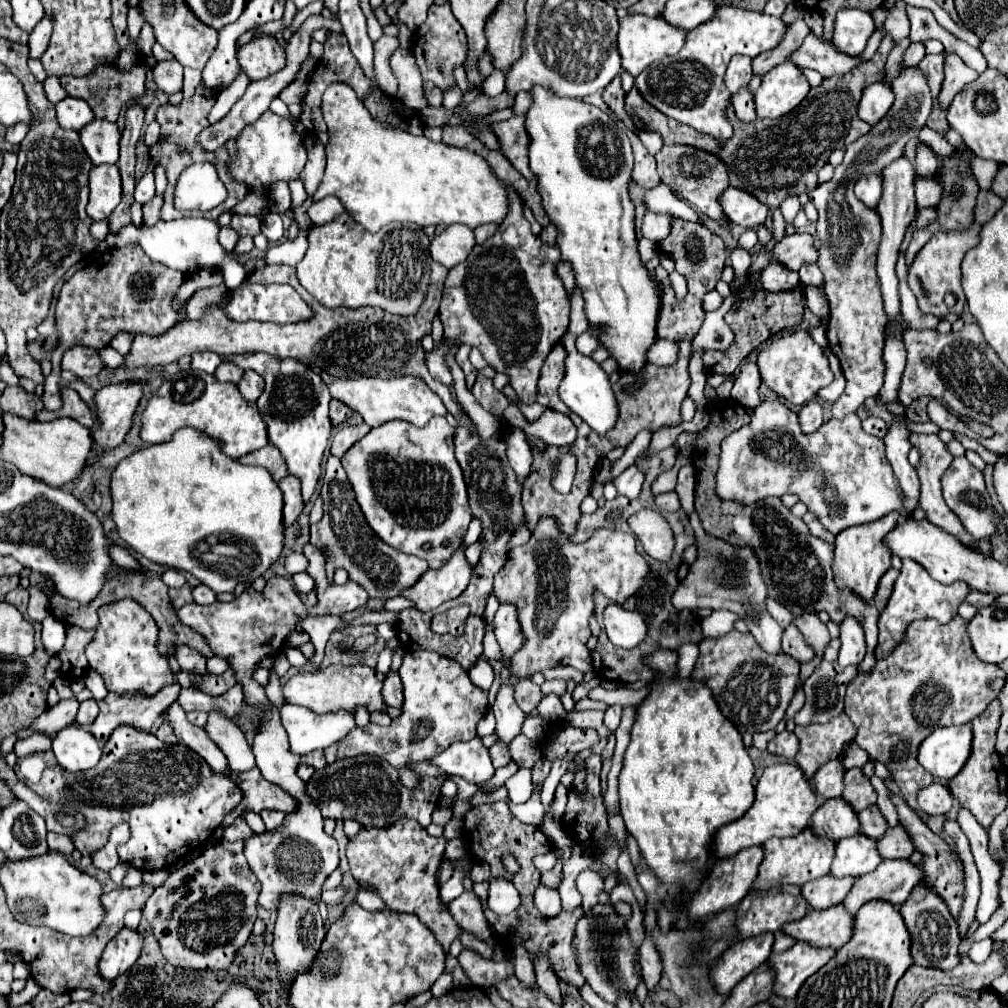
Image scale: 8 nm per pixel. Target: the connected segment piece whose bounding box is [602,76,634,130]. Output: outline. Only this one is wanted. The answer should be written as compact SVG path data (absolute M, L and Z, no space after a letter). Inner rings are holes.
M616 76L616 78L604 88L602 98L604 98L604 102L608 104L608 108L610 108L630 130L634 130L634 124L632 124L630 116L628 116L626 110L624 110L624 92L622 92L622 86L620 86L620 76Z

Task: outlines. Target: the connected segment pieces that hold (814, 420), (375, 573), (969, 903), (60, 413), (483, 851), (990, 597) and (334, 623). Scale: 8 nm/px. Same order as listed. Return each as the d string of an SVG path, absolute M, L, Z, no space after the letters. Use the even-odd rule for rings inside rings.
M818 398L806 402L802 406L802 410L798 412L798 418L800 418L800 426L804 432L816 432L820 428L820 424L824 422L822 420L822 402Z
M330 456L326 462L320 496L324 502L324 516L318 524L310 526L310 544L326 552L326 568L330 572L336 568L344 568L350 580L358 582L368 592L368 596L388 600L398 596L402 590L410 588L428 570L426 560L390 548L376 536L374 530L368 528L366 518L354 498L354 490L348 482L346 470L342 468L340 458L336 456Z
M962 832L962 852L960 860L964 864L964 904L962 904L962 916L956 918L958 928L960 928L960 938L964 938L964 934L968 932L970 924L974 922L974 912L976 912L976 904L978 904L978 896L980 896L980 876L970 852L970 844L966 834Z
M62 388L60 394L62 394L64 406L62 406L60 410L56 410L56 412L50 412L50 410L44 408L42 412L38 412L36 420L46 422L46 420L56 420L56 418L68 416L68 418L74 418L76 422L84 424L86 428L92 428L92 426L94 426L94 416L92 416L90 406L88 406L72 388Z
M504 802L498 804L484 804L484 806L474 806L466 818L464 818L464 838L468 842L468 848L474 856L474 860L478 862L488 862L492 868L492 878L506 878L510 880L516 890L520 892L520 898L534 898L534 890L538 886L538 878L540 872L534 868L532 860L536 854L546 854L550 852L550 842L544 836L544 832L538 826L530 826L520 822L510 810L508 806L504 806ZM502 854L514 854L516 860L520 862L520 872L516 876L506 874L506 870L502 868Z
M970 590L970 596L966 596L966 602L970 602L976 608L982 608L994 600L996 600L994 594L984 594L984 592L976 592L976 590Z
M306 616L306 620L302 620L302 630L310 634L310 642L316 646L316 654L314 658L310 658L312 666L320 666L322 658L324 658L324 646L332 634L332 630L336 630L338 626L342 626L342 618L338 616Z

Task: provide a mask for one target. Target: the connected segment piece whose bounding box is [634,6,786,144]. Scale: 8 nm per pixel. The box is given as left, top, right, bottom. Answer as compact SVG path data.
M722 6L714 14L714 20L700 24L686 34L686 44L676 56L668 56L650 64L640 76L634 78L634 88L640 96L662 114L710 134L718 144L730 140L732 124L726 120L726 108L732 94L724 84L724 72L734 54L746 54L750 58L778 46L786 32L786 24L780 18L764 12L752 12L742 8Z

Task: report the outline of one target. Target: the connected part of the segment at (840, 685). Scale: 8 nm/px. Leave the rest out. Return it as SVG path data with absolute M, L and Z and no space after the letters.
M832 640L828 648L824 650L824 660L820 668L804 682L804 692L806 692L806 704L804 708L796 714L794 722L798 726L808 726L808 724L824 724L830 722L834 716L840 716L844 710L844 694L846 686L856 678L856 666L842 668L838 664L838 650L840 650L840 640Z

